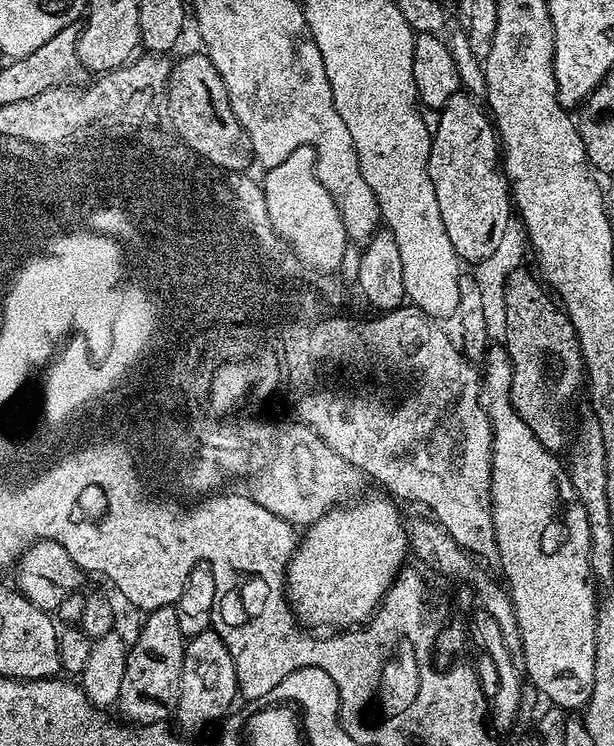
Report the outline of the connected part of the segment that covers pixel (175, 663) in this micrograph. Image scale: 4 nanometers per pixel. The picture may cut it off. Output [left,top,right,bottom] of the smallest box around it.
[118,605,186,725]

